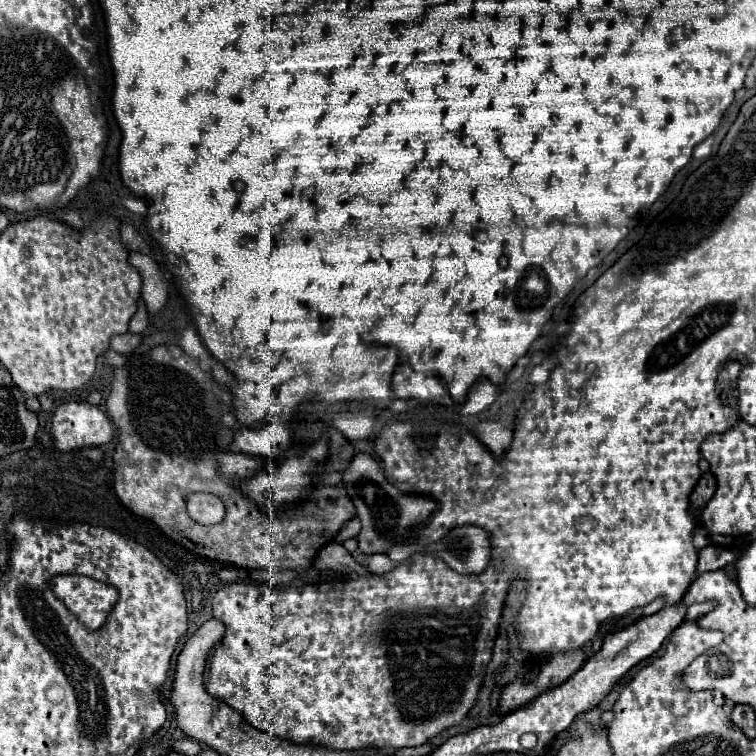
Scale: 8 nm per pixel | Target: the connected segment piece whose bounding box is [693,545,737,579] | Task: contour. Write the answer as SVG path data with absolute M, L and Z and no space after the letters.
M707 545L705 549L699 551L699 563L697 563L697 571L695 577L705 573L705 571L713 571L713 569L721 569L727 563L733 563L737 559L737 551L729 551L729 549L721 549L717 545Z

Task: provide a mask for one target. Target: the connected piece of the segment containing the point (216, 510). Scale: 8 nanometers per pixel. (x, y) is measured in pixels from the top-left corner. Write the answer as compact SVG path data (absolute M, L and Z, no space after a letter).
M193 493L187 497L187 511L191 519L199 519L203 525L215 525L223 519L225 507L219 497L209 493Z

